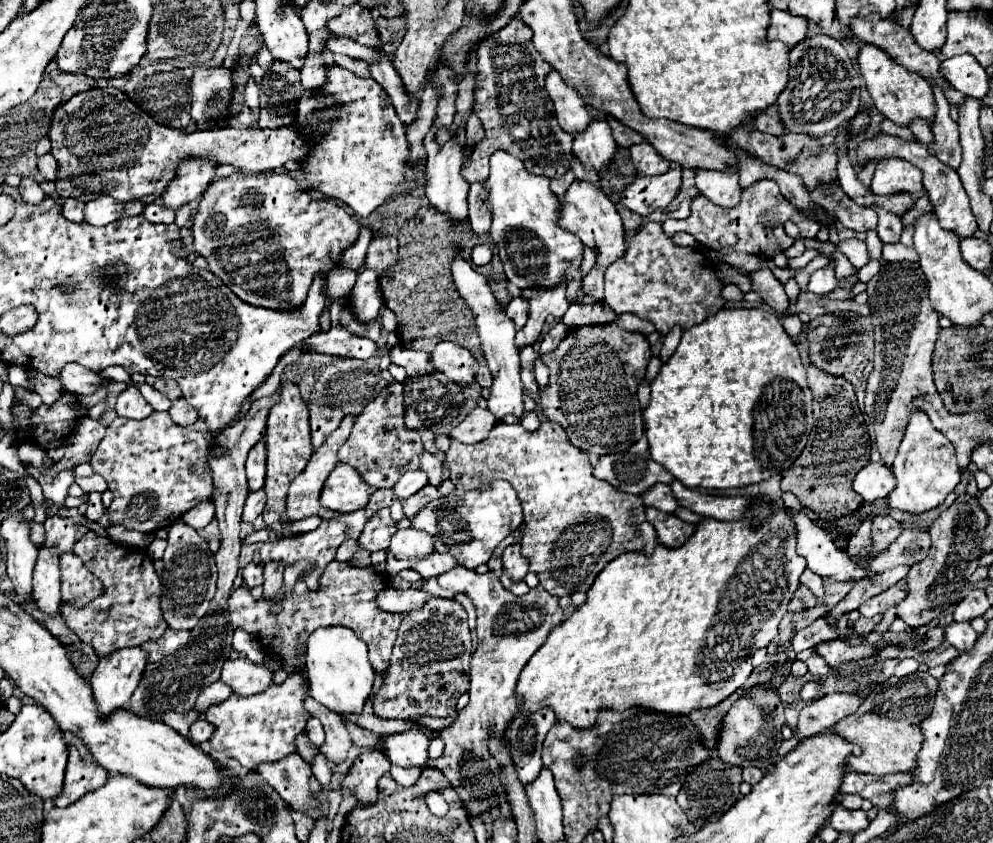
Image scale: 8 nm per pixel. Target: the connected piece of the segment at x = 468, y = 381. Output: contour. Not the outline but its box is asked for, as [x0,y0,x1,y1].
[433,342,479,386]

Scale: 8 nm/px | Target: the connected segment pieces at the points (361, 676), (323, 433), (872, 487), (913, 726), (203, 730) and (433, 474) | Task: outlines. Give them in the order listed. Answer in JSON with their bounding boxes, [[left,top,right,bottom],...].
[[307,628,375,714],[309,402,345,448],[853,462,895,502],[833,672,937,774],[189,718,213,744],[421,452,443,486]]

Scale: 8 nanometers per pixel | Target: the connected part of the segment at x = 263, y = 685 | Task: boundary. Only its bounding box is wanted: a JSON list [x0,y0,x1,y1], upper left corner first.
[221,658,273,696]

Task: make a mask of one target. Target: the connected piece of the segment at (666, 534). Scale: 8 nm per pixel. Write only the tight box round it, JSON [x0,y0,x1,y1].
[647,508,695,548]

